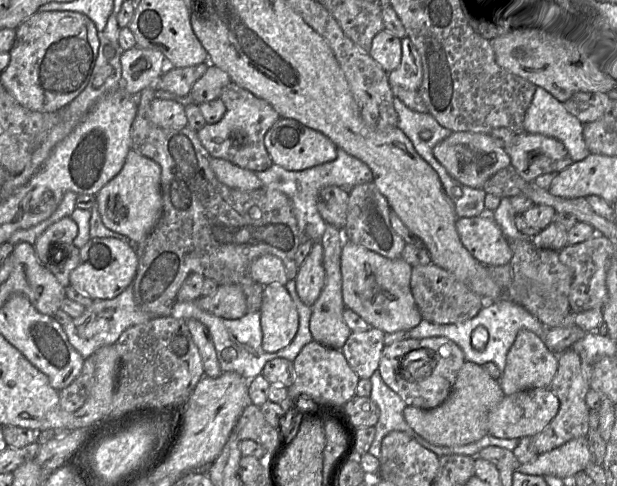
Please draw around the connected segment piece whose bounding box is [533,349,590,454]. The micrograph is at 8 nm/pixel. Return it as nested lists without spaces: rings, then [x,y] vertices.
[[[566,349],[558,355],[557,372],[549,386],[559,399],[559,411],[549,425],[533,437],[538,454],[549,452],[562,446],[568,441],[587,437],[589,432],[590,410],[586,404],[586,395],[590,390],[590,383],[584,377],[581,359],[572,349]]]

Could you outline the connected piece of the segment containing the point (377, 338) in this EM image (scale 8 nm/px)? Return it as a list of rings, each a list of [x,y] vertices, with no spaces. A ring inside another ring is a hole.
[[[377,328],[352,332],[341,349],[360,379],[370,379],[378,369],[386,333]]]

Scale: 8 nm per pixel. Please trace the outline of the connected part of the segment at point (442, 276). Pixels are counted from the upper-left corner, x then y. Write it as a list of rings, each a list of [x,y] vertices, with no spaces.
[[[434,263],[413,267],[410,286],[423,319],[434,324],[455,324],[469,320],[486,304],[483,298]]]

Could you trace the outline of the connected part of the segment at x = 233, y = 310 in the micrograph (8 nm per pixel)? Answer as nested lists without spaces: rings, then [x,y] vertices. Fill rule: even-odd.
[[[221,285],[213,295],[201,296],[196,300],[206,312],[224,319],[239,319],[247,313],[247,302],[238,285]]]

